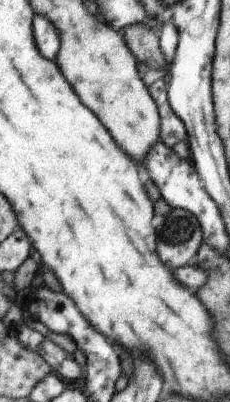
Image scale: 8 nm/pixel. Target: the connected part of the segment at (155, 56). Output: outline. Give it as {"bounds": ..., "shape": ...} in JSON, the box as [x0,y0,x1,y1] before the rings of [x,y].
{"bounds":[121,23,168,70],"shape":[[[136,23],[133,26],[126,27],[121,33],[126,36],[126,42],[139,63],[154,70],[166,70],[168,68],[166,57],[162,55],[161,49],[158,47],[157,30],[143,25],[143,23]]]}

